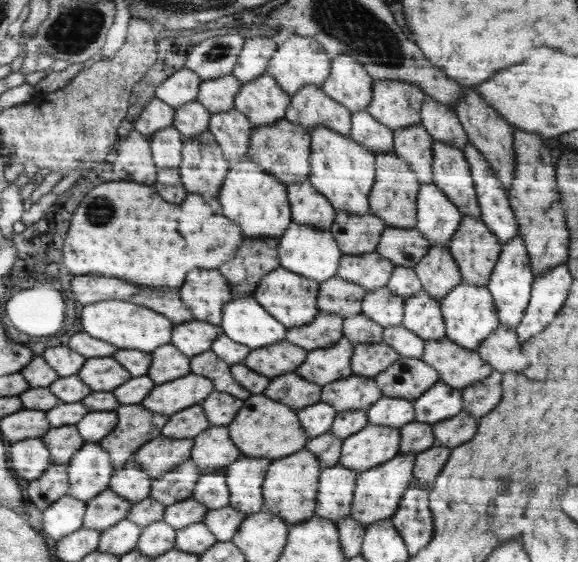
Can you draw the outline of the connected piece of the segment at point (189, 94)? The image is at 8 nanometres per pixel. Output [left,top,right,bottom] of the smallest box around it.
[155,67,202,108]

